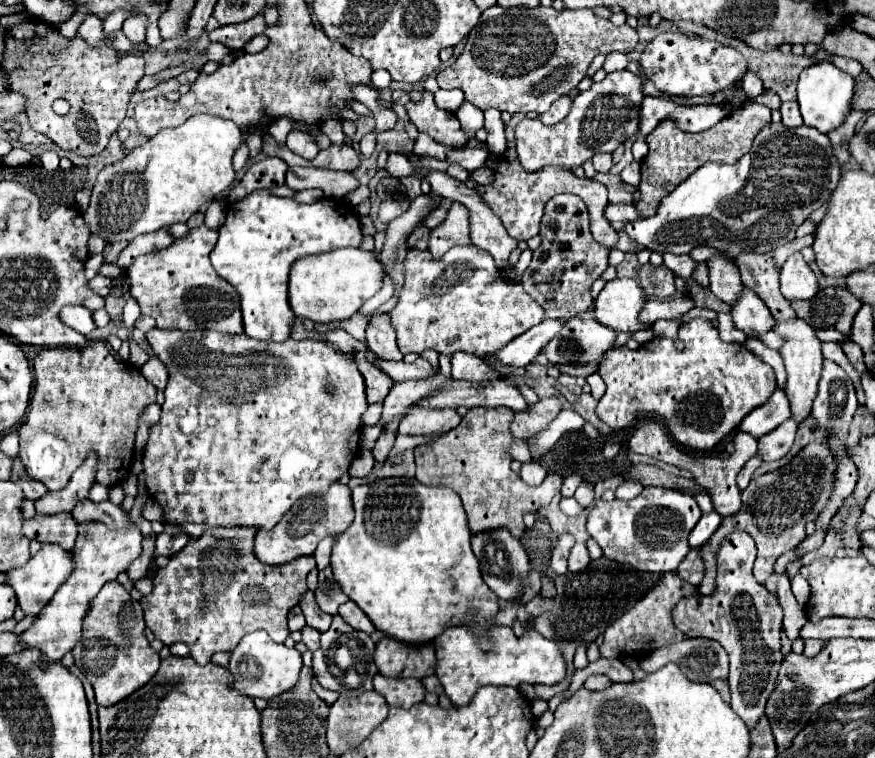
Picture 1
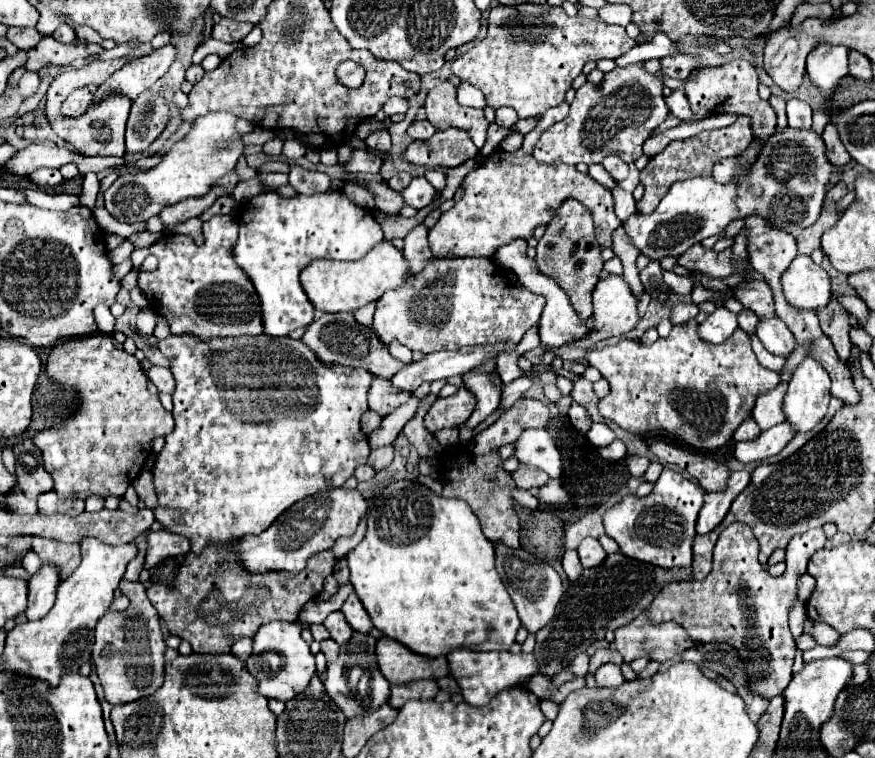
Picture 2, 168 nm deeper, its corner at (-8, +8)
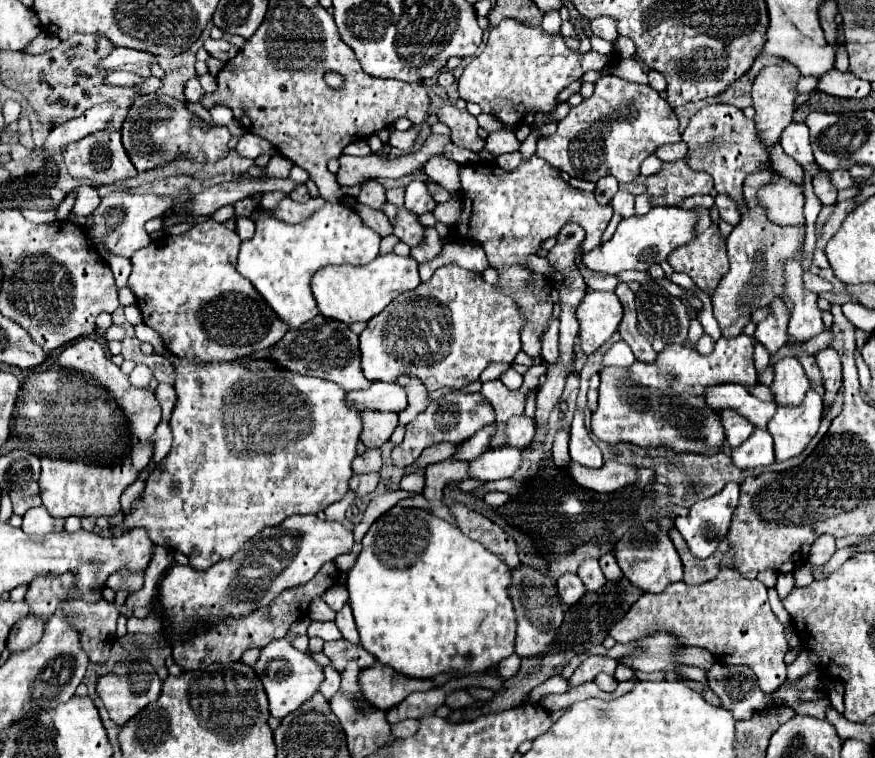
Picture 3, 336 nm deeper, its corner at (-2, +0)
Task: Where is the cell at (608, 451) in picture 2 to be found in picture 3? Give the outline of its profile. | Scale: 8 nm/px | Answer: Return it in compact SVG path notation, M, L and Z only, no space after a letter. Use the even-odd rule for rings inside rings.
M577 410L573 424L571 424L571 444L569 444L571 460L587 468L601 468L603 454L597 448L597 444L591 440L591 436L587 434L587 430L581 426L581 414L583 412Z

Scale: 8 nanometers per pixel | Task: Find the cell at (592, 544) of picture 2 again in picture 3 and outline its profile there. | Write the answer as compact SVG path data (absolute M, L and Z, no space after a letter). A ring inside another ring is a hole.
M587 556L587 558L579 564L577 574L579 574L579 578L583 580L583 584L585 584L587 590L597 590L597 588L601 588L601 586L605 584L605 576L603 576L603 572L601 572L601 566L599 566L597 558Z

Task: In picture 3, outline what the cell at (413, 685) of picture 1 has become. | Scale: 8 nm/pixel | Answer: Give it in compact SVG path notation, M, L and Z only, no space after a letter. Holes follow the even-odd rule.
M433 688L427 692L413 692L401 704L387 712L387 722L399 722L405 718L419 718L423 714L433 714L445 702L445 692L441 688Z

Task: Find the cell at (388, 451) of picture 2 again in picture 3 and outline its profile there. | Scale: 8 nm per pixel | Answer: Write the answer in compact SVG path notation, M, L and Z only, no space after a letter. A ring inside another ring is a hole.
M369 472L369 474L355 474L349 482L351 490L357 492L357 496L365 496L369 492L373 492L379 484L379 474L377 472Z

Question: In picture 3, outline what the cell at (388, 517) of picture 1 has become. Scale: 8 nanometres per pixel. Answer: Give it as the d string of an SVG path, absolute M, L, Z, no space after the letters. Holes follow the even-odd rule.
M393 506L383 516L379 516L369 532L363 538L363 550L355 562L355 566L347 574L347 590L349 590L349 606L353 608L353 616L357 622L357 630L361 636L361 646L369 650L381 664L393 664L397 672L405 672L405 676L419 676L419 678L433 678L441 672L463 672L463 674L475 674L483 672L495 664L499 664L503 658L507 658L515 648L515 612L513 604L507 594L509 588L509 568L493 554L489 554L481 544L467 538L455 524L449 524L447 520L441 520L433 516L429 510L421 508L401 508Z

